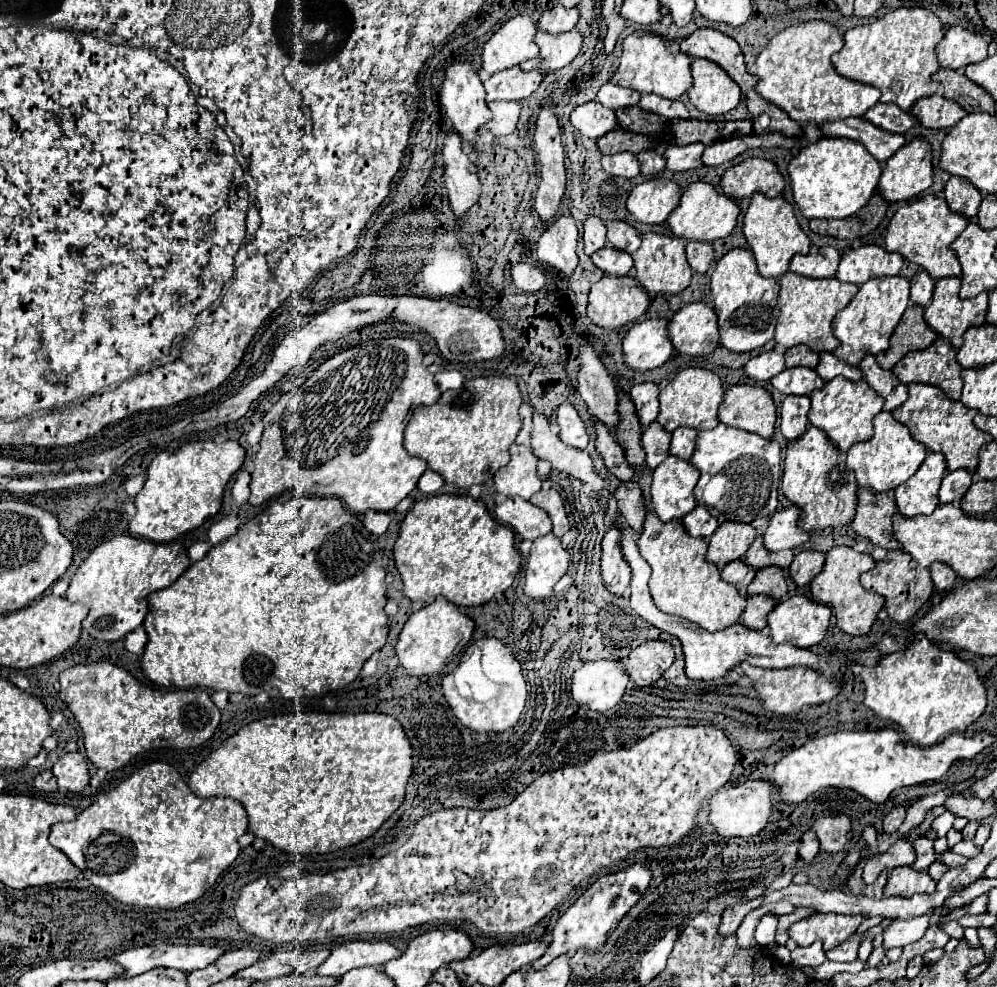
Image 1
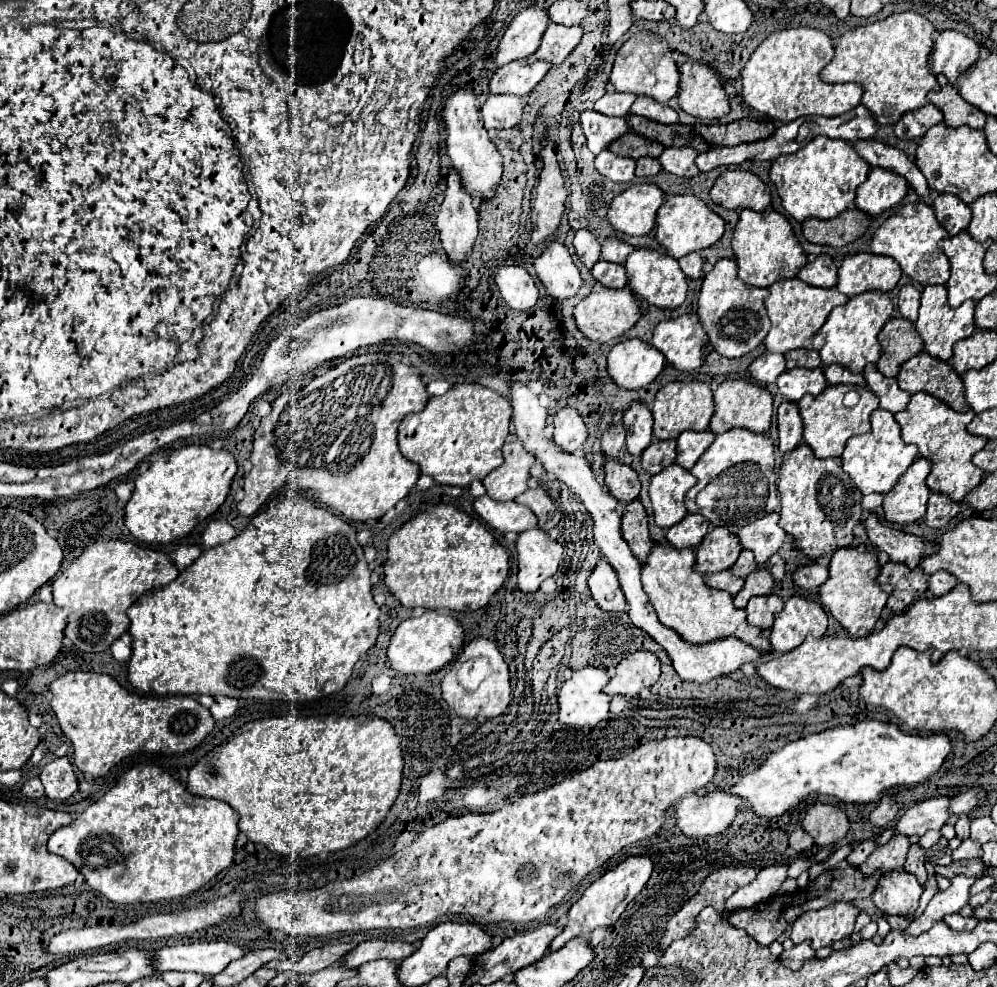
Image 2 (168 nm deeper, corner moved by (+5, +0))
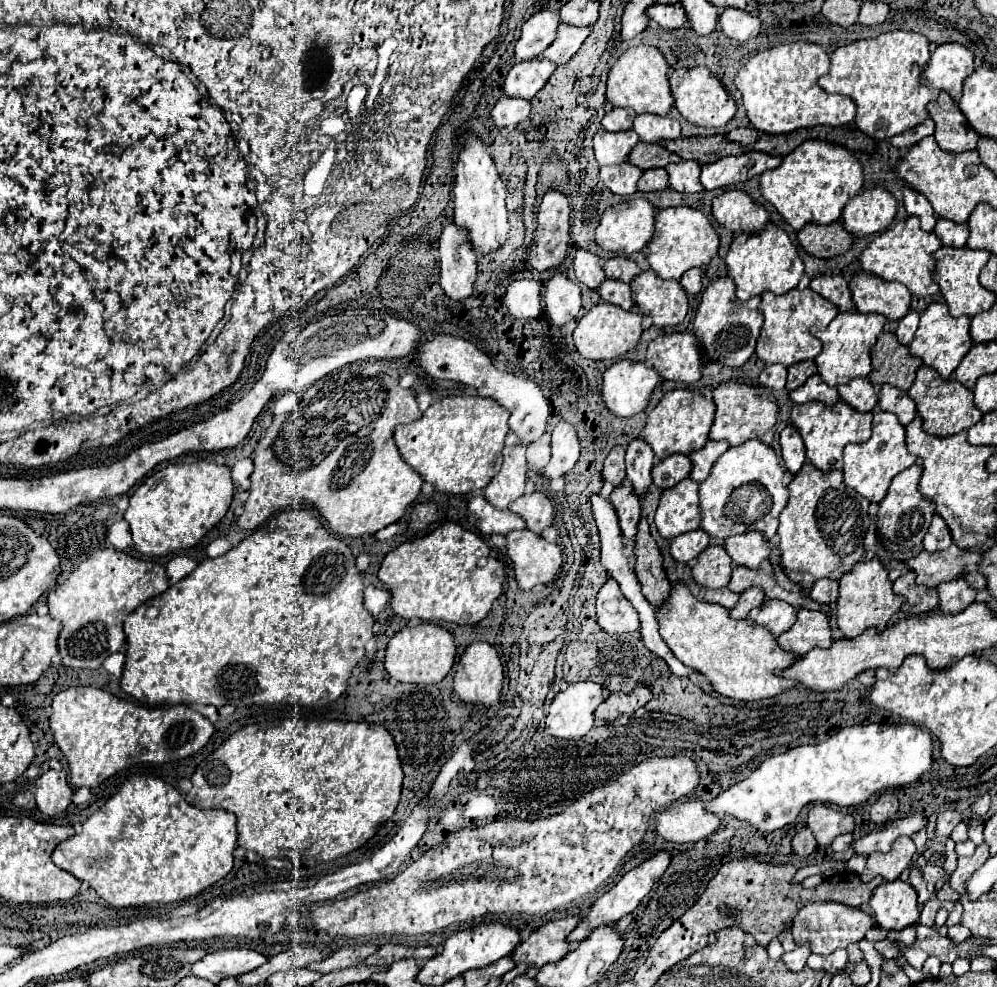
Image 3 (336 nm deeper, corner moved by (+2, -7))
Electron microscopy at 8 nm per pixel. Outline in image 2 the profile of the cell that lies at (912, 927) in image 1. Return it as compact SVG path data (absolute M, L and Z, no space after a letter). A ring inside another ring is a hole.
M954 876L950 880L950 888L948 890L940 890L934 894L934 898L928 902L924 914L920 918L916 918L906 932L916 936L922 934L926 930L930 930L930 926L936 920L942 920L946 914L954 914L958 912L962 906L968 904L970 900L970 886L976 882L976 876L966 878L966 876Z

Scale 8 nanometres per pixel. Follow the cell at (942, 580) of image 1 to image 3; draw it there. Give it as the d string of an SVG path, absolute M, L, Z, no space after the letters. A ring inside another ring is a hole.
M953 579L947 583L937 585L939 591L939 607L943 613L957 613L965 605L971 605L975 601L975 591L963 581L963 579Z

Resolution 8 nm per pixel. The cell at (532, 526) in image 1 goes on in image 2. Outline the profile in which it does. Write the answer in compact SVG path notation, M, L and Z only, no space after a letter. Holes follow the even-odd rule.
M480 496L474 500L474 512L492 528L506 532L524 532L536 526L534 514L516 502L496 502L490 496Z

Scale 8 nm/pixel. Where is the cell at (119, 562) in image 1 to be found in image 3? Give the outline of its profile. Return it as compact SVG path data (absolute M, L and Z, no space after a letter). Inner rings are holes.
M101 549L85 559L65 583L47 595L49 615L61 619L63 631L59 635L59 653L63 665L75 669L97 669L115 651L125 647L123 619L141 603L165 593L169 579L161 565L141 561L123 551Z

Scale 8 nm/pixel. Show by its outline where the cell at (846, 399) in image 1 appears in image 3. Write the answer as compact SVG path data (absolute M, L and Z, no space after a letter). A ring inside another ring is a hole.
M809 401L803 405L793 405L791 423L801 433L807 449L807 459L823 471L841 469L843 467L843 449L847 443L863 443L871 437L873 413L861 413L853 409L845 401L837 401L835 405L825 405L819 401Z

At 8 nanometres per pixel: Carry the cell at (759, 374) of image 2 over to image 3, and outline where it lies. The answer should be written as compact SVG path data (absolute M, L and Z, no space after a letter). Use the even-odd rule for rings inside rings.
M791 289L783 295L775 295L765 291L761 295L759 311L765 317L761 337L757 341L757 357L767 363L767 367L759 375L759 383L767 389L785 389L787 381L787 367L799 361L815 359L821 353L821 341L811 333L811 329L825 329L829 321L839 313L839 309L829 303L819 293L813 293L811 289ZM775 363L775 365L769 365ZM781 363L781 365L779 365ZM785 365L785 367L783 367Z

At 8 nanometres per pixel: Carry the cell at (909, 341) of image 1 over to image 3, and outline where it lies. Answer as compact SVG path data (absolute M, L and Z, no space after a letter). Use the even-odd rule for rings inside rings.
M881 333L873 347L873 373L869 381L873 385L889 383L901 391L907 391L915 381L915 371L923 361L913 357L907 345L897 341L895 333Z

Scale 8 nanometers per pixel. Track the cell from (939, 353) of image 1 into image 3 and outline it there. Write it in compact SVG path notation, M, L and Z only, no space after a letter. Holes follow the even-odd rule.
M921 365L917 369L917 377L915 383L911 385L911 389L907 391L909 397L917 403L917 413L923 417L923 427L925 431L939 435L939 437L947 437L947 435L955 435L959 431L967 431L971 425L975 425L981 419L981 411L973 405L973 393L967 387L961 387L957 381L953 379L943 379L937 375L937 371L933 371L927 365Z

